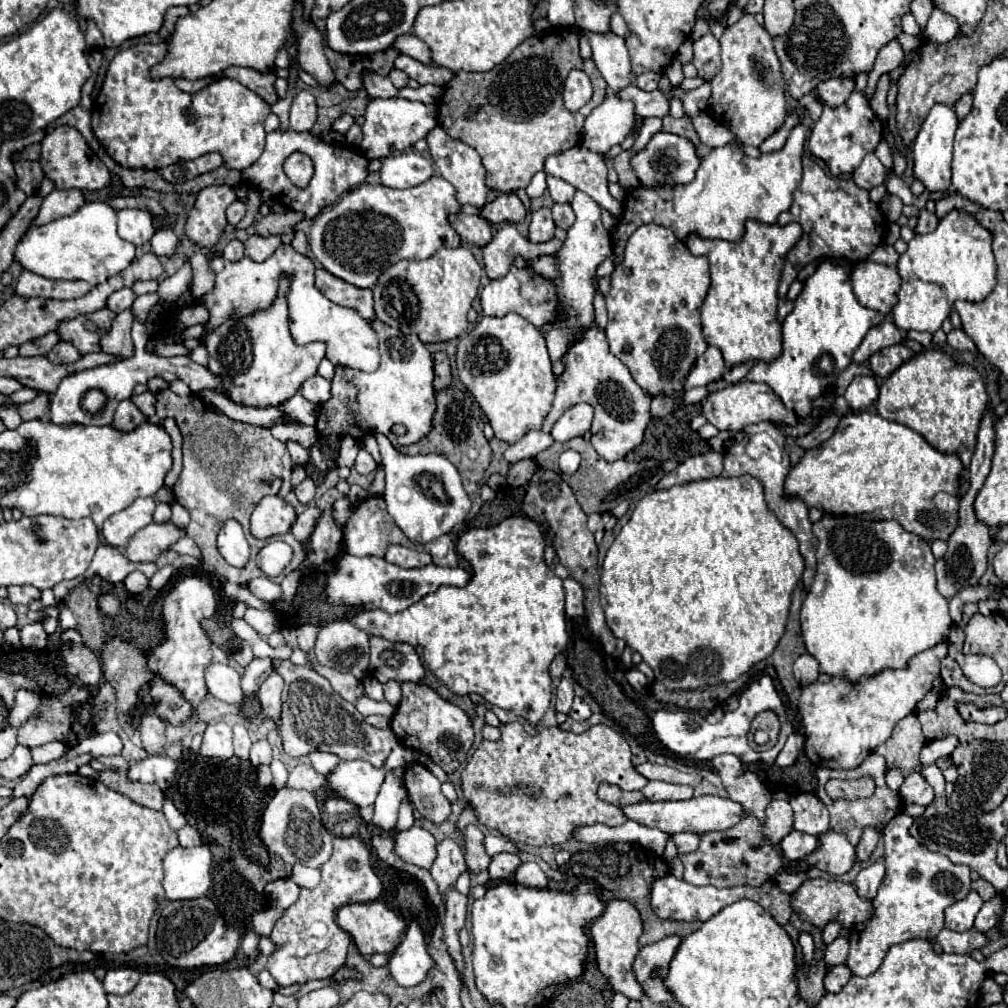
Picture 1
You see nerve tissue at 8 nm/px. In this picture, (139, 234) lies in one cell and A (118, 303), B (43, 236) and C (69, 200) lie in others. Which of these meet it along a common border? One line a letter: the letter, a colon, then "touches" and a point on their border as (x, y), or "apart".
A: apart
B: touches (120, 236)
C: apart

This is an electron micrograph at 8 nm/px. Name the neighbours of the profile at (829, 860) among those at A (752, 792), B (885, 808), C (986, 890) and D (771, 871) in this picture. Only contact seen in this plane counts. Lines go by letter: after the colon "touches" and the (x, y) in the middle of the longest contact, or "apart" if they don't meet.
A: apart
B: touches (844, 835)
C: apart
D: apart

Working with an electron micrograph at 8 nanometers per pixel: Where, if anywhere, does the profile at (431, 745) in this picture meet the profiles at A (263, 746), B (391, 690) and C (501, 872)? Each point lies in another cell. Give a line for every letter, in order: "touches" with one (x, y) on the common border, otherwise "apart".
A: apart
B: touches (401, 696)
C: apart

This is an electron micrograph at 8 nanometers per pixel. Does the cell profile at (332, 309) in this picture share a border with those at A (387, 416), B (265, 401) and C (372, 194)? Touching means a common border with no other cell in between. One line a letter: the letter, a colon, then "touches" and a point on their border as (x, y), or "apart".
A: touches (378, 351)
B: touches (268, 308)
C: touches (313, 260)

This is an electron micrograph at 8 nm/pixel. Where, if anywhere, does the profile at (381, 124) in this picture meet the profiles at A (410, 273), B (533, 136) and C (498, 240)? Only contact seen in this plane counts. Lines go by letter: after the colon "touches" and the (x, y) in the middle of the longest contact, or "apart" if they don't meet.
A: apart
B: touches (437, 113)
C: apart

